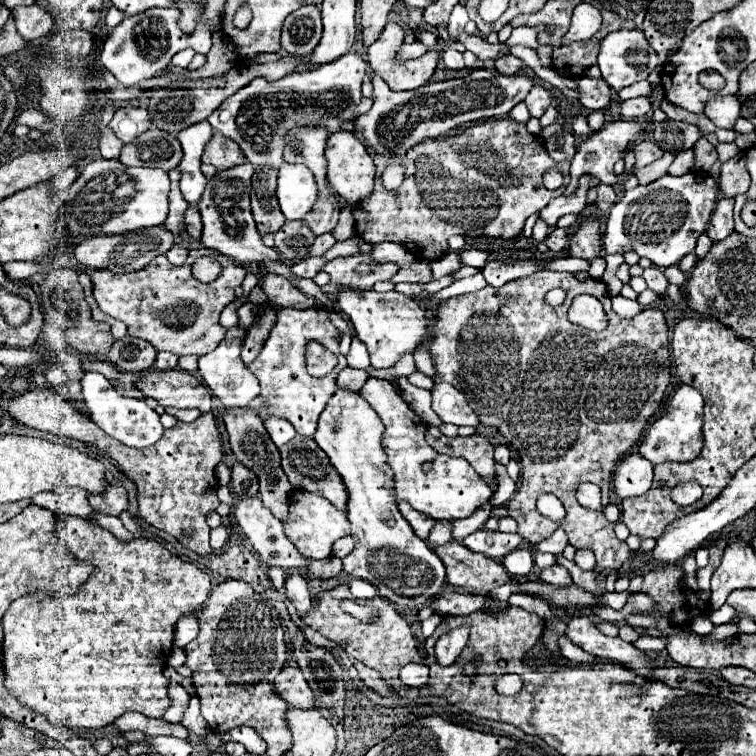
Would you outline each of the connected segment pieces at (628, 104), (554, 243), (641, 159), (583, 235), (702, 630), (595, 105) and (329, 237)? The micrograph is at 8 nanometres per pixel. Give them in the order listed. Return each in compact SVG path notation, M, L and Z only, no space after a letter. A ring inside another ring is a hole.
M637 96L637 98L629 98L621 102L621 118L627 118L627 120L641 118L649 114L649 110L651 110L651 104L647 96Z
M555 226L555 228L551 230L551 234L545 238L545 244L547 244L547 248L549 248L551 252L561 252L561 250L567 246L567 238L569 238L567 230Z
M643 140L643 142L639 142L639 144L633 146L633 154L635 154L635 168L643 168L643 166L651 164L653 160L661 158L663 150L655 142Z
M587 218L579 230L570 236L569 254L579 258L595 258L601 254L601 222L599 218Z
M697 616L697 618L691 622L691 630L693 630L695 634L699 634L699 636L709 634L713 628L715 628L715 626L713 626L713 622L709 620L709 616Z
M579 76L577 78L577 86L581 92L581 104L587 110L603 110L607 108L609 100L611 100L611 88L605 84L605 80L593 80L587 76Z
M327 232L327 234L321 234L315 238L315 244L311 246L309 250L309 256L319 256L319 254L325 254L331 246L335 244L335 236L333 232Z

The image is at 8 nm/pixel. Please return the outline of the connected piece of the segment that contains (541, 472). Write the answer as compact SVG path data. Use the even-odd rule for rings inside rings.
M537 272L527 278L511 280L501 288L485 286L479 292L449 298L439 304L439 314L433 326L433 338L429 352L435 364L435 382L449 382L461 390L469 406L477 412L483 426L497 428L507 442L519 452L523 470L521 484L515 496L507 504L507 512L519 524L519 534L529 542L541 542L549 538L561 522L551 522L535 508L535 496L551 492L562 501L566 515L564 530L569 544L575 548L589 548L597 558L599 570L615 570L631 560L631 550L621 542L603 512L582 507L575 498L581 482L593 482L603 492L603 504L609 504L609 492L613 472L623 456L631 452L641 440L649 418L661 404L661 394L671 382L669 370L669 330L661 310L647 308L631 320L623 320L611 310L607 286L601 280L573 280L571 272ZM551 288L567 290L567 298L561 306L551 308L545 304L545 294ZM577 294L593 294L601 300L603 308L609 308L609 326L603 332L581 330L567 320L567 308Z

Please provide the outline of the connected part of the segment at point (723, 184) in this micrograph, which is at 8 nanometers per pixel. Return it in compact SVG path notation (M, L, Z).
M741 150L735 158L727 160L721 166L721 176L719 176L719 190L723 196L737 196L745 194L749 188L749 170L745 168L745 152Z

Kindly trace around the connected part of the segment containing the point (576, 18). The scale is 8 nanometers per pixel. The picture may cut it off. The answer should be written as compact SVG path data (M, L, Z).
M579 4L573 10L571 18L571 26L567 30L567 34L563 36L561 44L567 42L577 42L577 40L589 40L601 26L601 14L595 6L591 4Z

